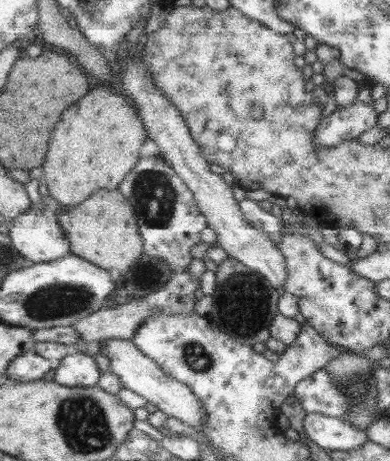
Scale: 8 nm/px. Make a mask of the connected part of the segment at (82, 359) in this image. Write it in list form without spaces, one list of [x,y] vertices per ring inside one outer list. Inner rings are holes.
[[[70,352],[54,369],[53,379],[68,387],[94,387],[103,371],[98,368],[94,356],[83,352]]]

